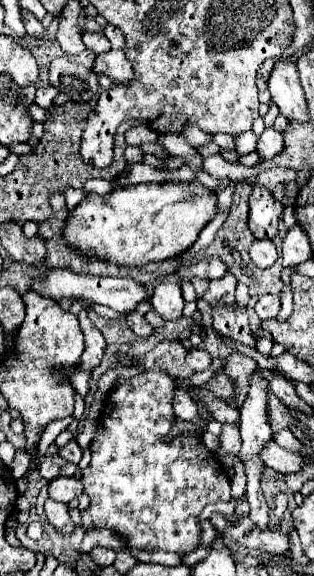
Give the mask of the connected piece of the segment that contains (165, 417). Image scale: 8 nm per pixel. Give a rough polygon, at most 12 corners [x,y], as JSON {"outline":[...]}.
{"outline":[[161,368],[107,394],[83,528],[185,556],[229,478],[197,436],[163,438]]}

